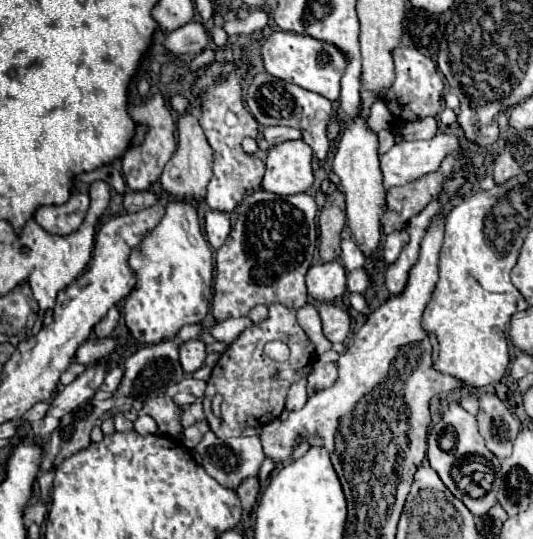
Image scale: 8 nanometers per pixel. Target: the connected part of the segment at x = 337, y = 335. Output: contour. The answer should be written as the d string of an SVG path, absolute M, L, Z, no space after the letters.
M323 304L319 308L319 316L323 320L323 334L329 342L343 342L351 330L351 318L349 314L335 306L335 304Z

